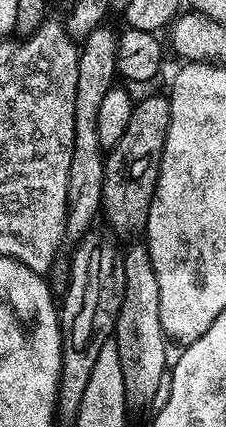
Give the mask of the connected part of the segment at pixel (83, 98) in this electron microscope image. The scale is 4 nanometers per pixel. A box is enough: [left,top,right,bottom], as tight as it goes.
[66,25,117,241]

